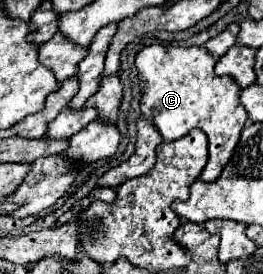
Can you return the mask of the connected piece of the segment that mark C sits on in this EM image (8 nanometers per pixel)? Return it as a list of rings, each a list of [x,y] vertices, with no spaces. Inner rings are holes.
[[[161,44],[145,46],[137,58],[141,88],[141,114],[159,130],[165,142],[183,138],[191,130],[199,128],[209,138],[209,160],[201,172],[203,182],[213,182],[229,162],[239,134],[247,122],[247,112],[239,102],[241,88],[233,78],[215,76],[215,58],[207,50],[191,48],[165,48]]]

